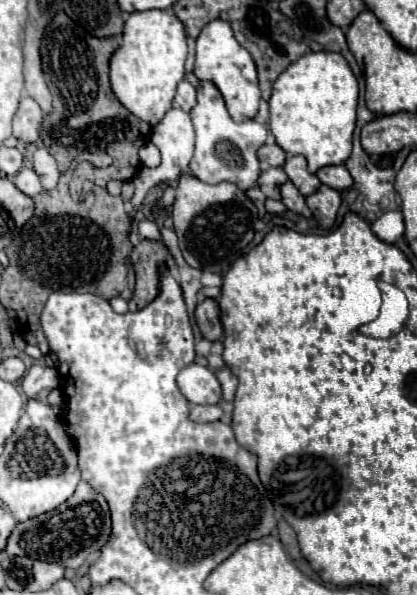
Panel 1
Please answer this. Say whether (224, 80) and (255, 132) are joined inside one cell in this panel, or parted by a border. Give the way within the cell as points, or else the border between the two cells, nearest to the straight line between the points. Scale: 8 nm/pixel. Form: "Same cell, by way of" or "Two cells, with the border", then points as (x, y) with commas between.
Two cells, with the border (201, 80), (211, 81), (218, 87), (222, 97), (224, 97), (226, 109), (234, 121), (244, 122), (257, 119)

